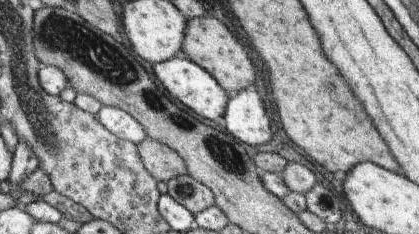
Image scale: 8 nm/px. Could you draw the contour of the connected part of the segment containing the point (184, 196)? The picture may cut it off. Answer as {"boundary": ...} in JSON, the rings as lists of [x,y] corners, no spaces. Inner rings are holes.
{"boundary":[[[189,174],[174,177],[169,181],[168,192],[172,198],[186,206],[195,215],[215,204],[213,190]]]}

